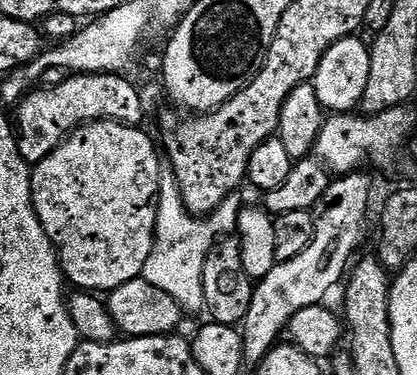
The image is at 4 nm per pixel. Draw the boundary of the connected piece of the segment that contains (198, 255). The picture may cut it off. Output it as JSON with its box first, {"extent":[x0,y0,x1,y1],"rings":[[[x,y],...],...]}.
{"extent":[143,177,243,312],"rings":[[[165,177],[161,180],[161,190],[157,192],[157,225],[153,251],[147,257],[143,278],[171,293],[181,306],[182,312],[206,310],[203,297],[203,265],[207,261],[207,253],[214,243],[226,233],[236,232],[237,218],[243,210],[240,194],[228,195],[217,210],[208,217],[194,217],[183,205],[181,194],[177,188],[177,180]]]}

